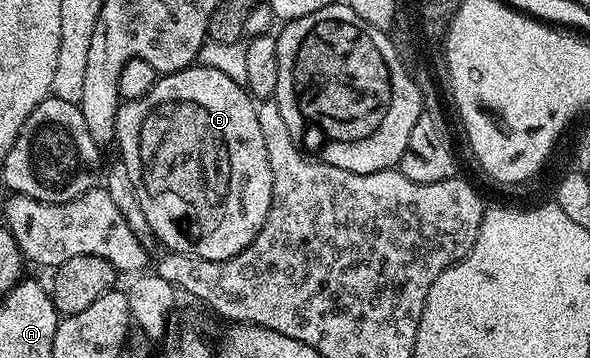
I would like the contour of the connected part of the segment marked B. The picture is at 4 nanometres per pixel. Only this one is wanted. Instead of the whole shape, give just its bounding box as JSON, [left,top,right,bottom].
[115,64,272,262]

